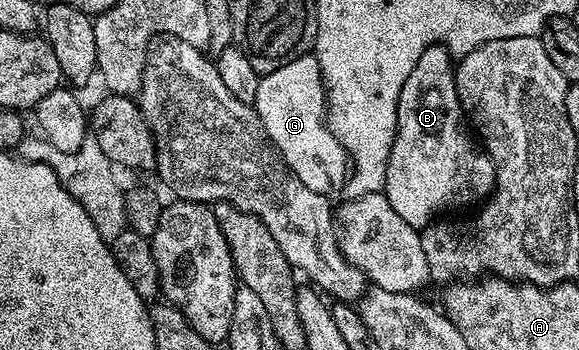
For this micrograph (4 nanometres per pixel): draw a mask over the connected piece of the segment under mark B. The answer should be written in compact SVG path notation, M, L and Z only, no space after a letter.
M442 45L427 47L425 53L421 53L418 58L417 65L413 65L413 73L405 77L405 85L399 94L397 129L385 169L382 192L387 196L389 205L393 205L394 211L400 215L401 221L413 228L422 229L427 224L436 222L442 216L439 215L442 211L447 211L450 207L467 207L478 199L486 200L494 189L495 160L477 146L469 130L469 123L455 88L453 56Z

